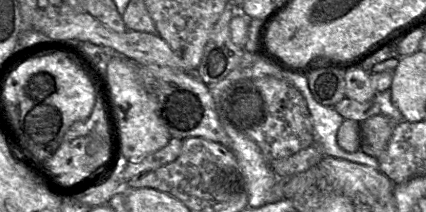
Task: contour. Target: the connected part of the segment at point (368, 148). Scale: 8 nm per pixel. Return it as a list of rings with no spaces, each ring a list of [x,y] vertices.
[[[382,114],[359,123],[359,150],[378,159],[386,150],[397,123]]]

